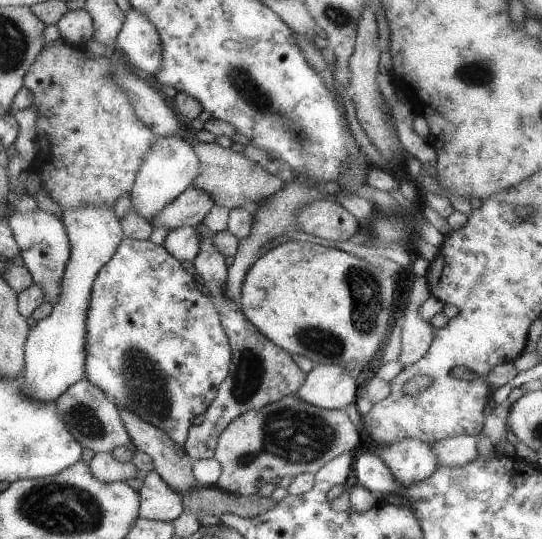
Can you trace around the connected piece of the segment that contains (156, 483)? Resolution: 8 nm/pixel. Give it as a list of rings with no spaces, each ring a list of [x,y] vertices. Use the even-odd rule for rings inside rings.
[[[156,471],[144,473],[142,480],[142,488],[137,491],[140,499],[138,517],[171,523],[183,511],[178,493],[170,490]]]

